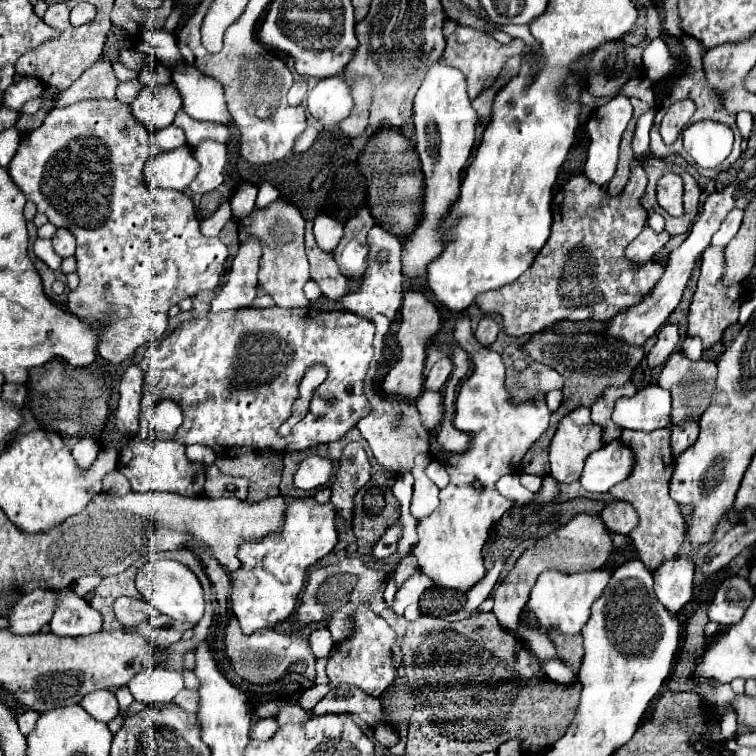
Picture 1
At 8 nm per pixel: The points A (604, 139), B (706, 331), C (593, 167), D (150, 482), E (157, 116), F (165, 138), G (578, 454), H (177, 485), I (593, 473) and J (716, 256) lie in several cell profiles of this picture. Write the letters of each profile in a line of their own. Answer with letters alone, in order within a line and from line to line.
A C
B J
D H
E
F
G
I

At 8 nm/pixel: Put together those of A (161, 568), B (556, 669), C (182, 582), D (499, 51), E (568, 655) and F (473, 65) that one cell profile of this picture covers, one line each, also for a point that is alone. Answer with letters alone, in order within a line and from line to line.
A C
B
D F
E

